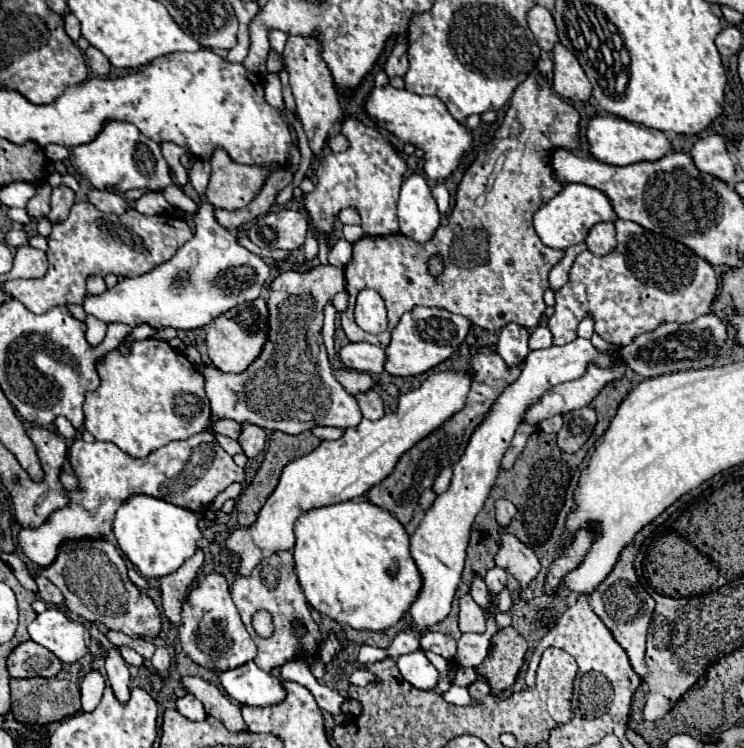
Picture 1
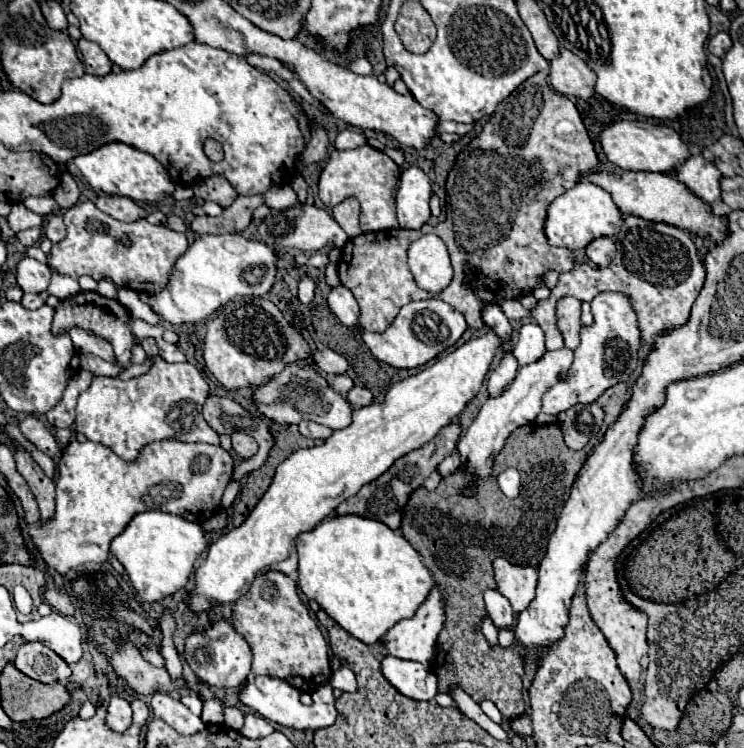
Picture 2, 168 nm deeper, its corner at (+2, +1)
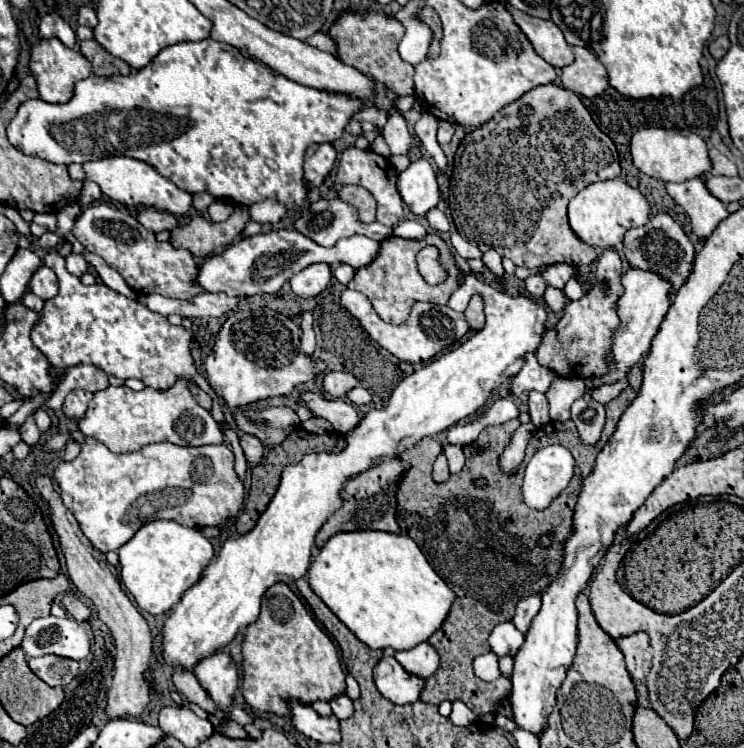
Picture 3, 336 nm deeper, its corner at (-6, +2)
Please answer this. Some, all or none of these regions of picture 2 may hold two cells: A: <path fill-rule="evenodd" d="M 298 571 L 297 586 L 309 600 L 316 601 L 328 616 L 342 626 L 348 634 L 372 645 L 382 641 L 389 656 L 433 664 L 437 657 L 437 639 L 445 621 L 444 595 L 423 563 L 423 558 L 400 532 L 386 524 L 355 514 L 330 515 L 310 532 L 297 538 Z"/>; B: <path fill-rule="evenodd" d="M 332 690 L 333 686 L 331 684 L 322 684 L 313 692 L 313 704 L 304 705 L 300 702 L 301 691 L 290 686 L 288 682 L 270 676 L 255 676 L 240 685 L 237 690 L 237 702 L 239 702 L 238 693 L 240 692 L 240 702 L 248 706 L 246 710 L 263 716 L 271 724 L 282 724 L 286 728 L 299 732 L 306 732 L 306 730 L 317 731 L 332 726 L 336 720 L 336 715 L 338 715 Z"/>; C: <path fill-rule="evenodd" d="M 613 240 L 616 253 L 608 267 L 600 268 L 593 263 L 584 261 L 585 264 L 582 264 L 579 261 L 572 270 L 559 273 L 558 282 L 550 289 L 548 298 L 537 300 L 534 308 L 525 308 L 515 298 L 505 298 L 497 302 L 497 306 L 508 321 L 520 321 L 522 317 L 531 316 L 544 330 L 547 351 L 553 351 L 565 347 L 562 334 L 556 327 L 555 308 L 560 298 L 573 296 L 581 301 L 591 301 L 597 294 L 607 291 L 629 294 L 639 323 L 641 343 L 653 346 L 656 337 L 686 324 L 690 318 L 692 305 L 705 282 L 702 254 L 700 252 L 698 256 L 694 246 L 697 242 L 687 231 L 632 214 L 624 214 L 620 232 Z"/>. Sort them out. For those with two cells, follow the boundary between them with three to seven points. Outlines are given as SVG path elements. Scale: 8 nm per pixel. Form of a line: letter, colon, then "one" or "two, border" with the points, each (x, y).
A: two, border (434, 586), (415, 613), (411, 617), (400, 619), (381, 640)
B: one
C: one

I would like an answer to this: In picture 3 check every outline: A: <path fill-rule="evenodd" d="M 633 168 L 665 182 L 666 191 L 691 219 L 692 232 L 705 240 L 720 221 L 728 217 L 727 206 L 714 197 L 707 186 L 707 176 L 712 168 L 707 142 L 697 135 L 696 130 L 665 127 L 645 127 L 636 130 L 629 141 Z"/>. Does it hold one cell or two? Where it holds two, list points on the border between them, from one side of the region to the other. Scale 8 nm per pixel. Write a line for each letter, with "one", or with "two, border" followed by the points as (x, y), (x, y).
A: two, border (705, 175), (699, 174), (688, 180), (665, 182)

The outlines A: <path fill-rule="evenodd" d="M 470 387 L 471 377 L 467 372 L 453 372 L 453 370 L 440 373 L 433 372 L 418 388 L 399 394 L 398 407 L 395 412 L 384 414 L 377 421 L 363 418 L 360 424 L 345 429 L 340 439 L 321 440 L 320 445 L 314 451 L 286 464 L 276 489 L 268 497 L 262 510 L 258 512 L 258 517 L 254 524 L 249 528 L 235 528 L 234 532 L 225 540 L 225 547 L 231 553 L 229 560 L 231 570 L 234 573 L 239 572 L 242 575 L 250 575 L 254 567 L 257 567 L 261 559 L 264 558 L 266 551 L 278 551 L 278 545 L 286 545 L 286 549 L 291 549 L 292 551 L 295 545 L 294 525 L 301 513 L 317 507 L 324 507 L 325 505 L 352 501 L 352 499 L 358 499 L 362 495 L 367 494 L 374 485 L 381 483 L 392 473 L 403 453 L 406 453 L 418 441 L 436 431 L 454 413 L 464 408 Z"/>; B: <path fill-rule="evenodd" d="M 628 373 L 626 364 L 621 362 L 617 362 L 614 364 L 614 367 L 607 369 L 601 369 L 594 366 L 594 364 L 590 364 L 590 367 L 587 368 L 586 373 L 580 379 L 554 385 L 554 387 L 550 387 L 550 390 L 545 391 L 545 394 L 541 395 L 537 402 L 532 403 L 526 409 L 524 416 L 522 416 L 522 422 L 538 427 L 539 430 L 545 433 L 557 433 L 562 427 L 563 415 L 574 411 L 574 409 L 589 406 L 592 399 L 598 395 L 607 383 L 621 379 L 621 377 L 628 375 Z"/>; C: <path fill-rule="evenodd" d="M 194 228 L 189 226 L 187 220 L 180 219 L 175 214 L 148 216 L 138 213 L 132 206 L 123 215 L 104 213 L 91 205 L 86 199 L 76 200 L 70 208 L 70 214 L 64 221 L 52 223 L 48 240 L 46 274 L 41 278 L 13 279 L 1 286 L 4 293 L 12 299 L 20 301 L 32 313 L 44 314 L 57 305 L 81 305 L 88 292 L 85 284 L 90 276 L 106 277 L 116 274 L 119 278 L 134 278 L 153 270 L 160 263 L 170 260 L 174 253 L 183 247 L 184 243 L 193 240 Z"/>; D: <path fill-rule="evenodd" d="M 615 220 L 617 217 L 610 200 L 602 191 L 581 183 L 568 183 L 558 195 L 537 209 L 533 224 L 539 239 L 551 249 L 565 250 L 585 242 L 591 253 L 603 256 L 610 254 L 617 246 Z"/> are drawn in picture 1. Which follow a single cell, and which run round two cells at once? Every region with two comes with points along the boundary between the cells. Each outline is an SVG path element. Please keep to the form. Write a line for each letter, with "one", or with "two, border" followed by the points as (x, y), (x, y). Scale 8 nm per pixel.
A: one
B: two, border (562, 416), (559, 413), (553, 414), (543, 420), (538, 426)
C: one
D: two, border (613, 221), (597, 222), (588, 231), (584, 239), (585, 241)

